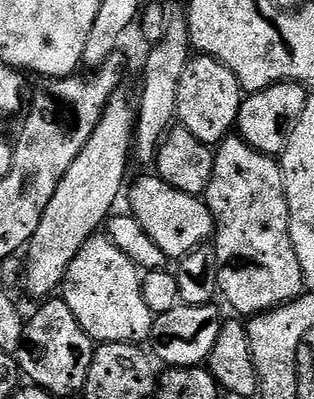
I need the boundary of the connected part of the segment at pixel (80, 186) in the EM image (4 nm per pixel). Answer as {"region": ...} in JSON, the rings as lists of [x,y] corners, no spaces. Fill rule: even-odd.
{"region":[[[117,94],[110,98],[110,102],[106,106],[106,110],[102,114],[100,119],[100,125],[94,130],[94,134],[90,134],[90,142],[86,142],[86,146],[82,146],[82,154],[78,154],[78,158],[74,158],[74,162],[70,162],[70,170],[66,170],[66,174],[62,174],[62,182],[58,182],[58,190],[54,190],[54,198],[50,198],[50,202],[46,206],[46,210],[42,214],[42,218],[38,222],[38,230],[34,230],[31,240],[26,245],[26,253],[28,252],[28,261],[24,264],[24,288],[32,296],[40,296],[39,298],[48,298],[53,295],[52,292],[63,285],[67,275],[70,262],[74,262],[74,258],[78,254],[78,250],[82,250],[82,246],[86,243],[90,237],[97,235],[105,227],[106,221],[109,216],[113,215],[114,209],[112,208],[116,204],[116,199],[121,199],[122,193],[126,188],[126,180],[124,184],[124,175],[128,172],[128,156],[130,155],[134,146],[133,138],[136,126],[136,110],[133,101],[123,100],[123,95]]]}

